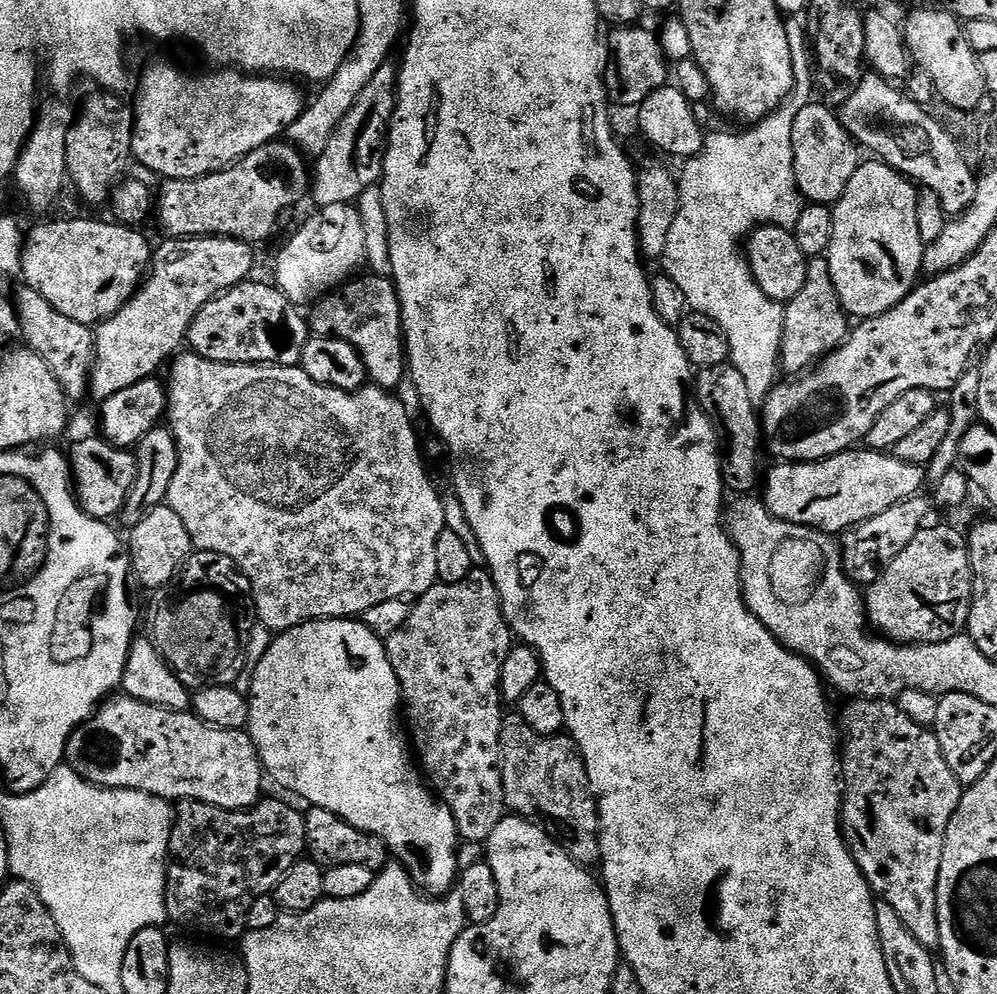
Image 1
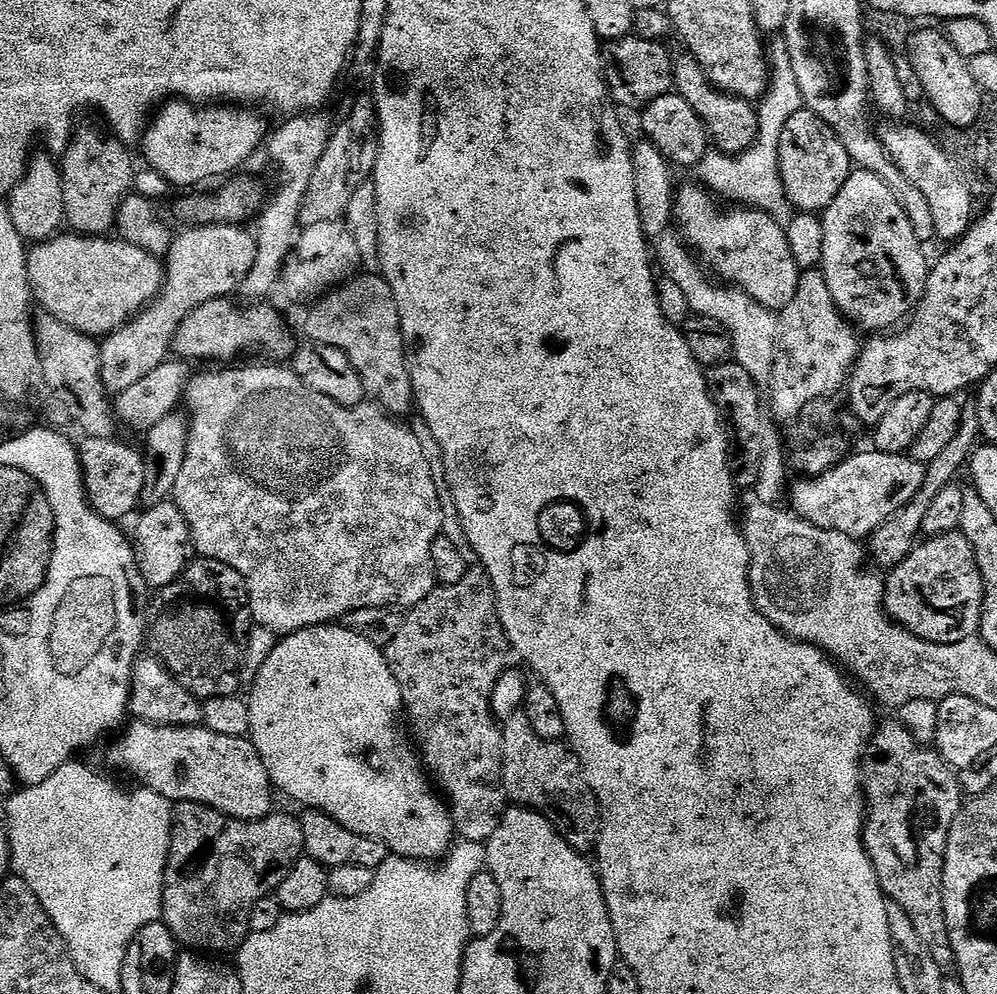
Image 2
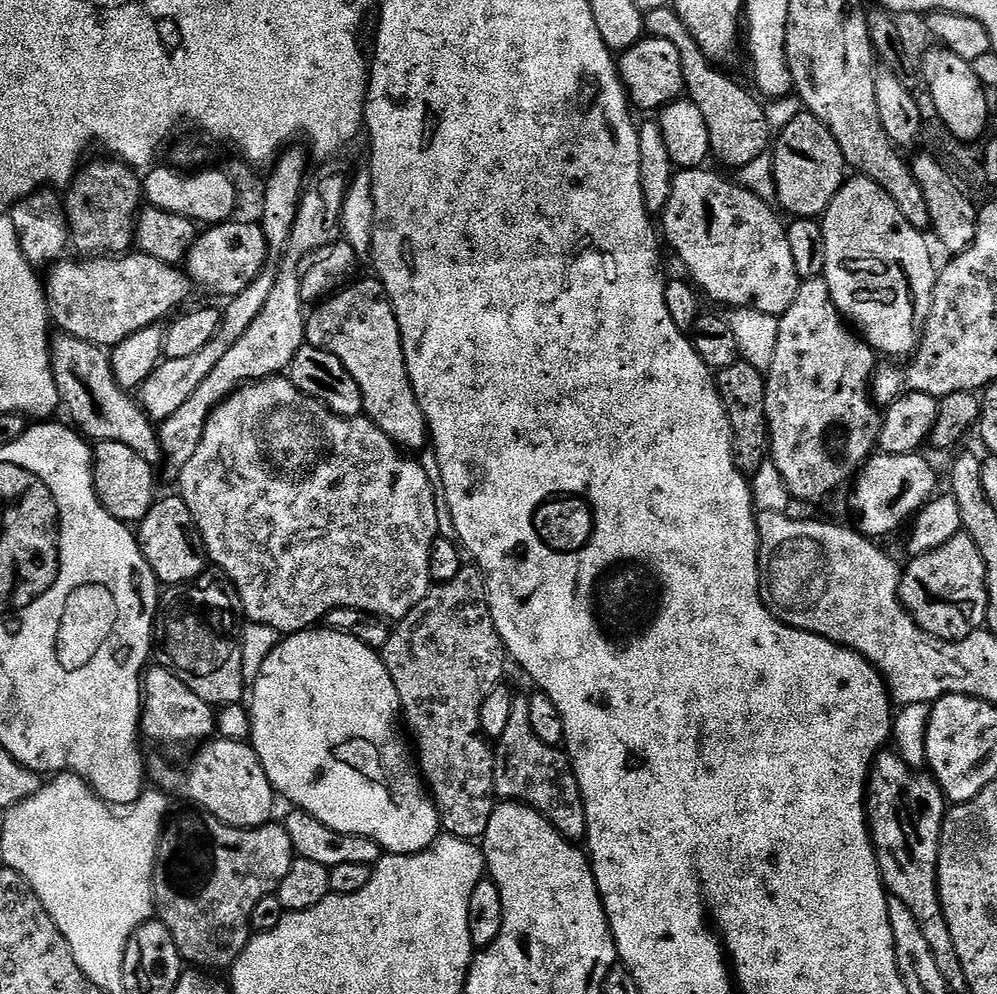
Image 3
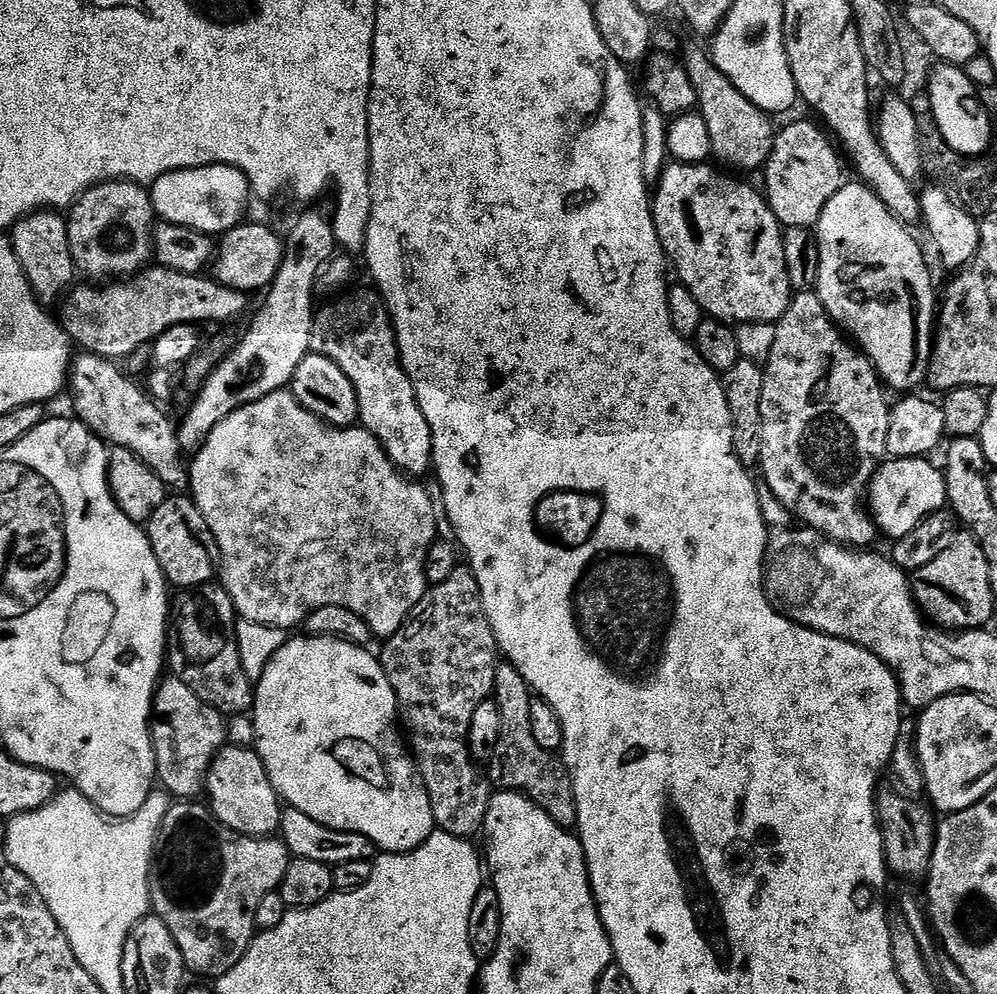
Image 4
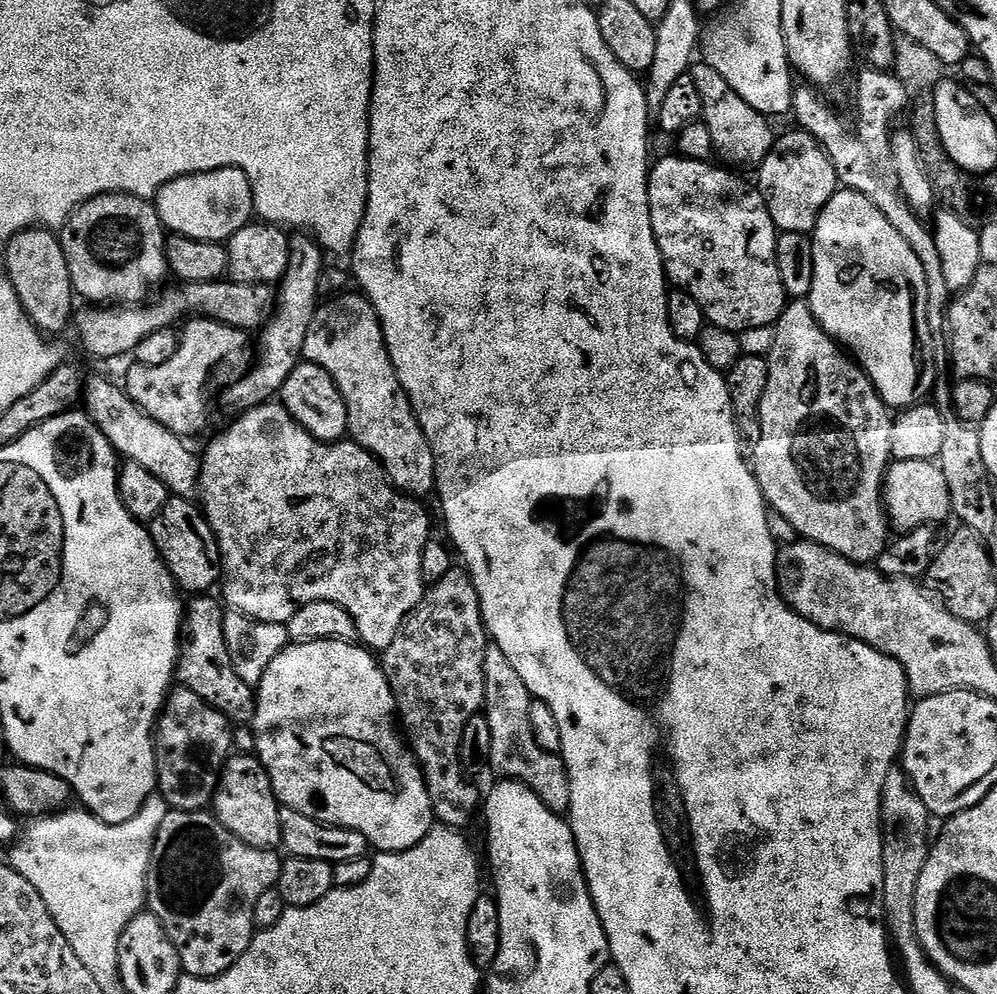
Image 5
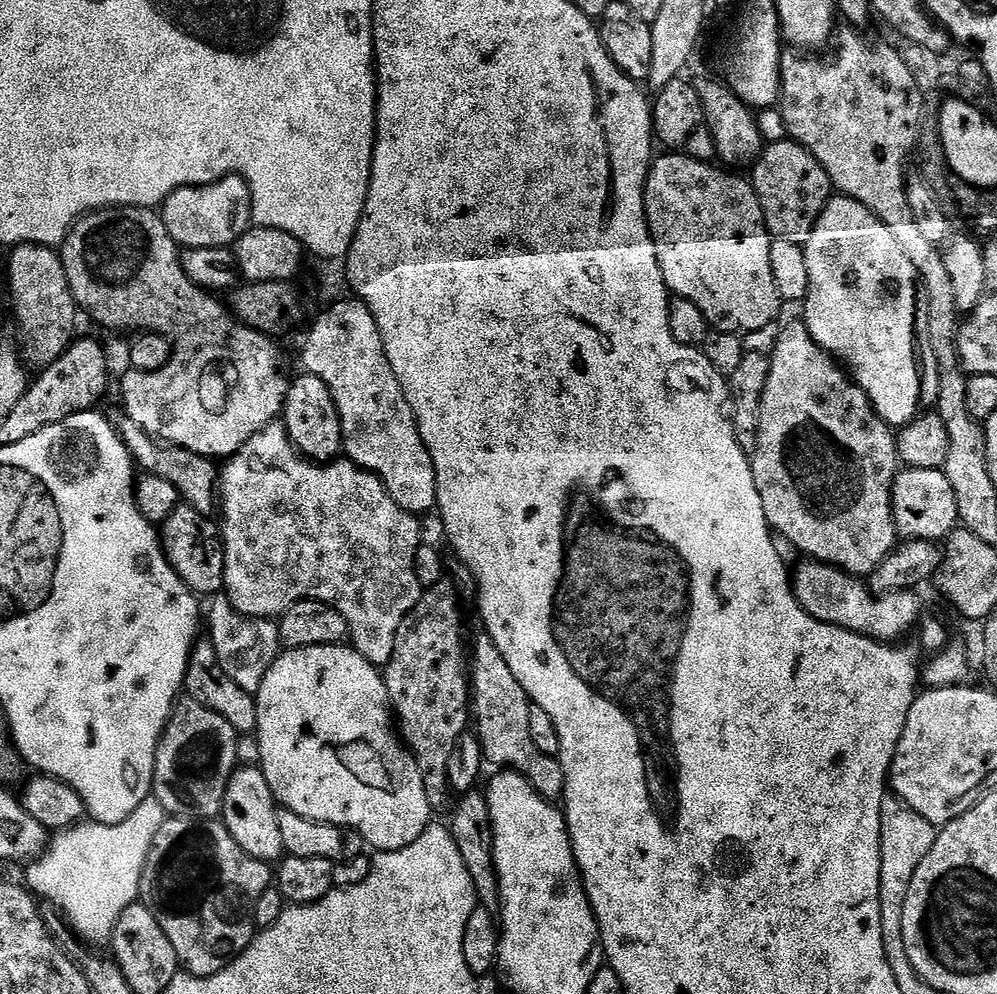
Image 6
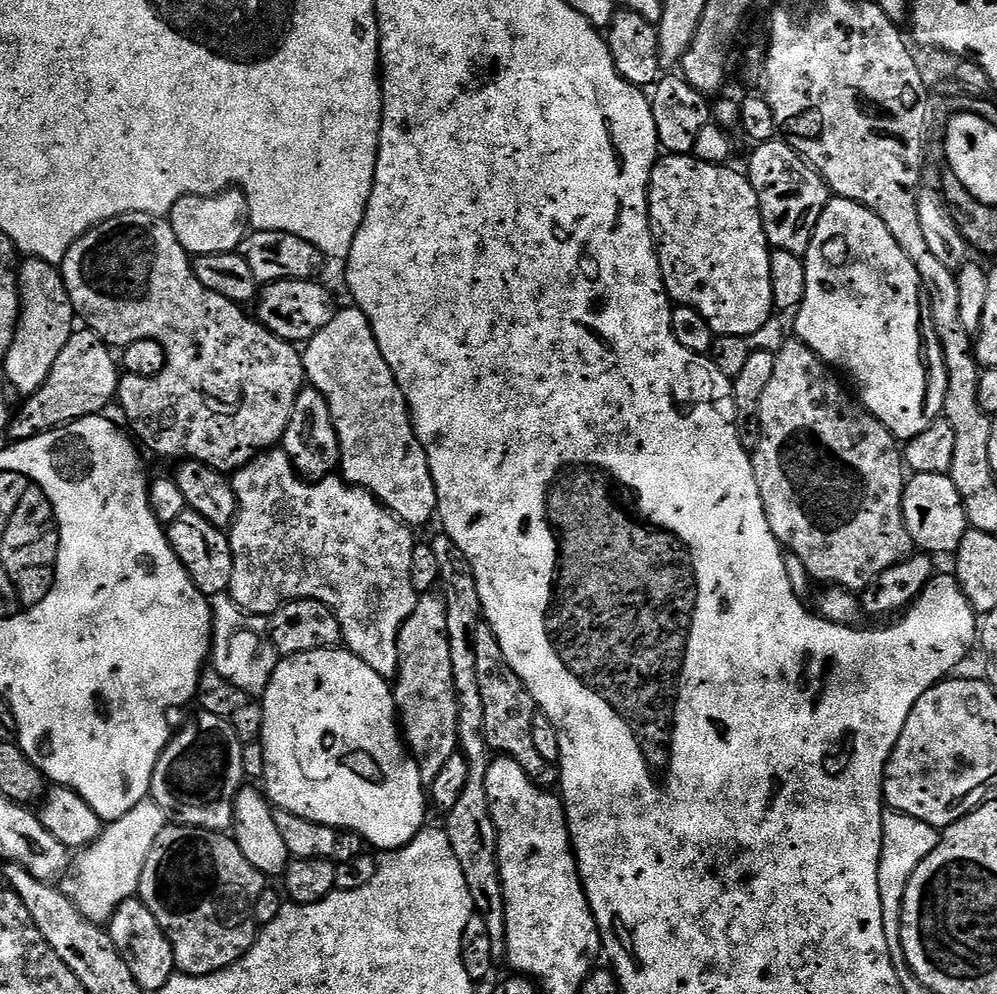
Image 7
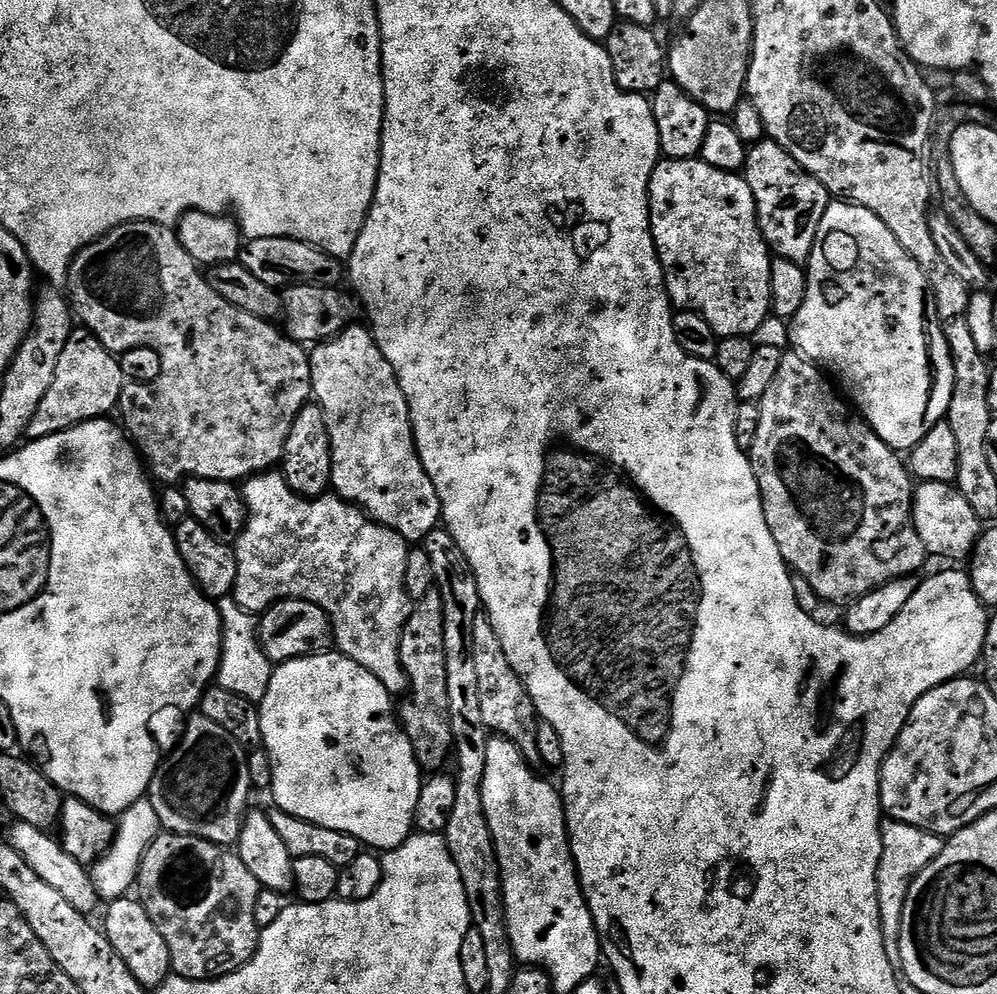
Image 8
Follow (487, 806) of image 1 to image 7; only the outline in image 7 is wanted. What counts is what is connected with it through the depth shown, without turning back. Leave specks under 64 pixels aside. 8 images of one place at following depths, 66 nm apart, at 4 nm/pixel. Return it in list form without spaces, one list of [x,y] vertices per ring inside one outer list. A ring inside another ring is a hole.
[[[439,591],[423,593],[417,599],[410,618],[406,618],[398,634],[398,666],[392,690],[402,739],[428,786],[442,774],[442,766],[446,766],[446,761],[460,747],[446,616],[446,602]]]

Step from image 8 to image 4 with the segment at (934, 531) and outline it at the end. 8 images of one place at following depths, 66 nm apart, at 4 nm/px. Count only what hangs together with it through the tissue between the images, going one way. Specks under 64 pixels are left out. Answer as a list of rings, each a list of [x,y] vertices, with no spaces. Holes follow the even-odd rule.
[[[928,458],[915,460],[885,459],[872,475],[868,484],[866,497],[867,507],[876,521],[877,529],[889,536],[889,541],[895,542],[906,538],[914,526],[918,526],[930,514],[941,511],[948,504],[944,473],[939,467],[932,465]]]

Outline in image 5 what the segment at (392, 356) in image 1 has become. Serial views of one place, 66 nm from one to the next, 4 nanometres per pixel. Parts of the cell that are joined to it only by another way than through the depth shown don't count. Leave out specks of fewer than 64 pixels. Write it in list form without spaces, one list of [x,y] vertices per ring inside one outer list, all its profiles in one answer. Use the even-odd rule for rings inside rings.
[[[355,295],[325,299],[317,307],[310,330],[306,330],[303,359],[322,366],[334,378],[346,402],[351,439],[384,467],[392,485],[413,498],[431,497],[436,486],[436,467],[430,442],[398,382],[374,306],[367,296]]]

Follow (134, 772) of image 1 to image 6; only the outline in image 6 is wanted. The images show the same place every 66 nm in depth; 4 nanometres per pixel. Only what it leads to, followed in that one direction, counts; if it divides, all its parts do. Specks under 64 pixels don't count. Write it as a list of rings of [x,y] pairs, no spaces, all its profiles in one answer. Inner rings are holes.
[[[237,767],[226,790],[222,823],[230,830],[234,842],[238,842],[238,846],[242,846],[250,858],[276,862],[285,855],[282,833],[278,827],[279,813],[277,798],[270,790],[270,782],[266,782],[264,773],[259,768]]]

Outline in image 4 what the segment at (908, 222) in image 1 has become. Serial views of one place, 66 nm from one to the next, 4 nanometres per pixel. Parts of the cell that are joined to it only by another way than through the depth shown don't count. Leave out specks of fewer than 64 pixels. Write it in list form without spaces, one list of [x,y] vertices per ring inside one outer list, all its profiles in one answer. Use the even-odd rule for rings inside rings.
[[[845,183],[838,194],[826,202],[826,210],[822,210],[822,218],[816,223],[814,231],[820,243],[820,265],[814,291],[837,328],[847,333],[876,367],[881,381],[896,394],[908,394],[919,389],[916,387],[928,378],[928,366],[922,366],[918,360],[932,358],[938,292],[932,289],[932,276],[928,273],[924,252],[908,233],[911,232],[909,225],[894,218],[867,184],[855,183]]]

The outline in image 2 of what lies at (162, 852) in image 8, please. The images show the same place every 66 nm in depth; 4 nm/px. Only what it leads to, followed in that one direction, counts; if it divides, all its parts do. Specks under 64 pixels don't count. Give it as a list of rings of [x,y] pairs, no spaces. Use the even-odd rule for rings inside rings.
[[[189,800],[177,803],[172,818],[172,837],[168,847],[168,861],[164,867],[164,914],[162,923],[176,935],[177,945],[197,954],[235,953],[250,935],[248,915],[258,898],[270,896],[290,874],[294,862],[305,855],[302,826],[294,815],[274,810],[261,820],[230,818],[205,804]]]

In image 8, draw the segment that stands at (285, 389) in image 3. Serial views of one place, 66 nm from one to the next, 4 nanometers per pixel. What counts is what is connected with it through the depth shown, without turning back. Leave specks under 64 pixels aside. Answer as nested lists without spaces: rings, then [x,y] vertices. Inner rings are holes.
[[[276,470],[249,476],[243,481],[242,491],[248,520],[243,534],[234,542],[238,562],[234,595],[238,606],[253,614],[263,614],[271,604],[286,599],[309,600],[322,606],[332,623],[335,647],[358,662],[358,666],[370,670],[388,692],[407,693],[408,679],[400,661],[400,643],[414,603],[406,590],[409,541],[404,540],[402,534],[377,524],[362,509],[338,495],[325,494],[315,498],[298,495],[290,490],[283,475]]]

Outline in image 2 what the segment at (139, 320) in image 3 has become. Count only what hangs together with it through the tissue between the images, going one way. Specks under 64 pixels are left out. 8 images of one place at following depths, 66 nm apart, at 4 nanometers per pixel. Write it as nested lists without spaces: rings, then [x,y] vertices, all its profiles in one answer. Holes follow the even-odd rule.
[[[57,234],[51,240],[31,245],[28,253],[28,281],[32,283],[35,303],[58,322],[70,326],[87,336],[103,338],[135,319],[143,312],[164,288],[166,268],[155,256],[148,256],[146,250],[130,246],[130,242],[119,238],[103,236],[81,236],[79,234]]]

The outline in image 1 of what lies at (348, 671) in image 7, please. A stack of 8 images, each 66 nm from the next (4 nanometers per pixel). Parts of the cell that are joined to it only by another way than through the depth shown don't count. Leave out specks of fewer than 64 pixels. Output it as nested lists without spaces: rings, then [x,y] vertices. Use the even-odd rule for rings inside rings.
[[[363,619],[311,620],[279,633],[266,650],[266,654],[262,654],[262,662],[258,662],[258,666],[254,670],[252,685],[246,697],[249,706],[246,731],[252,737],[254,746],[260,755],[260,763],[264,765],[265,773],[271,779],[273,776],[286,791],[301,796],[306,802],[305,805],[326,810],[330,814],[342,818],[350,826],[377,836],[389,853],[408,869],[408,875],[411,876],[412,881],[421,892],[433,898],[439,898],[453,891],[458,880],[458,837],[454,814],[450,814],[448,807],[440,803],[439,799],[430,791],[429,785],[414,759],[413,749],[401,728],[402,720],[398,715],[402,708],[400,687],[398,678],[394,674],[394,666],[390,666],[385,641],[379,640],[364,624]]]

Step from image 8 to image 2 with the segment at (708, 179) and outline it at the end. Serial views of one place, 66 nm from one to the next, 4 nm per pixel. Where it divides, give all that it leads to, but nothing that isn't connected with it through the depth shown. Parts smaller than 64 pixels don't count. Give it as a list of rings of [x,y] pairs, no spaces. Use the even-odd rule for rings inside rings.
[[[696,182],[691,183],[677,191],[674,220],[677,225],[680,223],[679,235],[698,257],[701,265],[717,281],[733,288],[739,288],[741,292],[754,298],[754,302],[766,306],[771,312],[778,314],[783,308],[790,306],[794,294],[798,294],[798,282],[802,269],[794,262],[794,254],[790,254],[790,242],[785,225],[778,223],[773,216],[768,216],[756,208],[725,207],[707,188]]]

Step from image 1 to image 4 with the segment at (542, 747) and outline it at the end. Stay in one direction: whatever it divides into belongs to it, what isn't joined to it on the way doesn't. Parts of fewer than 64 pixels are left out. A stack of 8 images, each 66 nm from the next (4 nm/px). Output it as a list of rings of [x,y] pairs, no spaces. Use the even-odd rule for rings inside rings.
[[[497,663],[494,699],[498,706],[498,715],[502,717],[502,730],[498,746],[487,765],[486,775],[497,789],[521,792],[542,810],[546,810],[546,814],[550,814],[554,822],[571,829],[576,822],[576,799],[572,779],[563,759],[555,752],[542,750],[534,734],[530,734],[530,702],[533,698],[532,689],[513,664]]]

